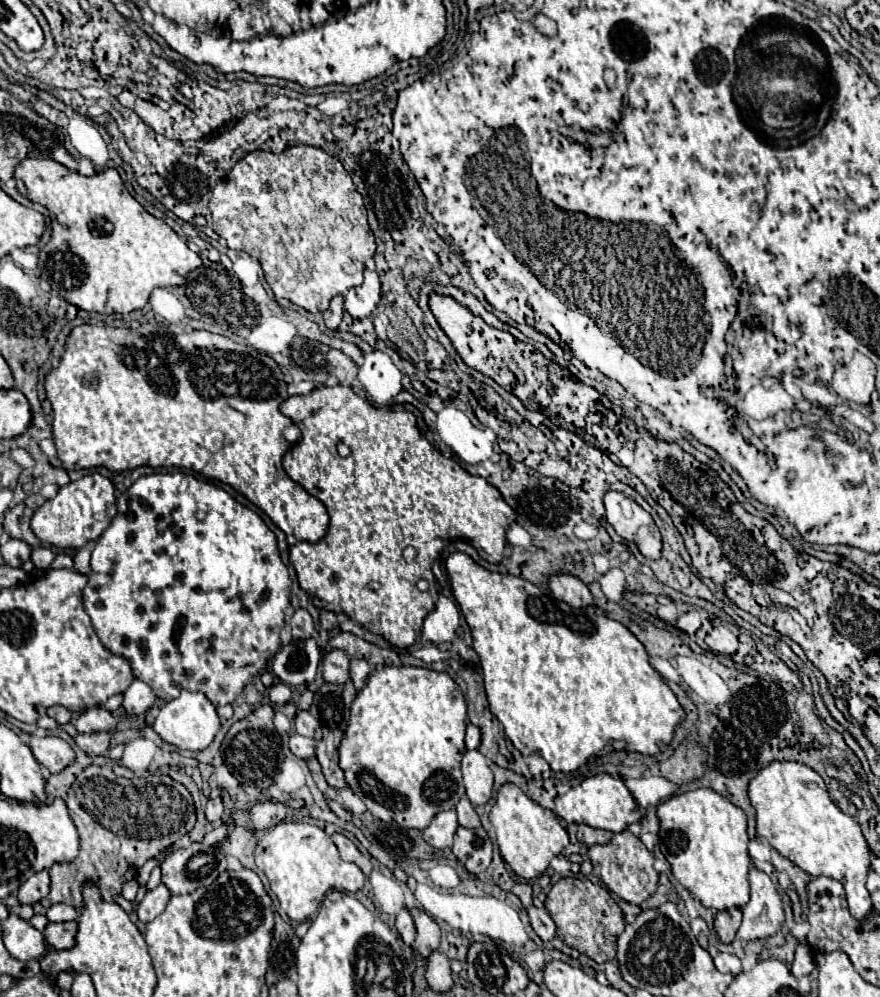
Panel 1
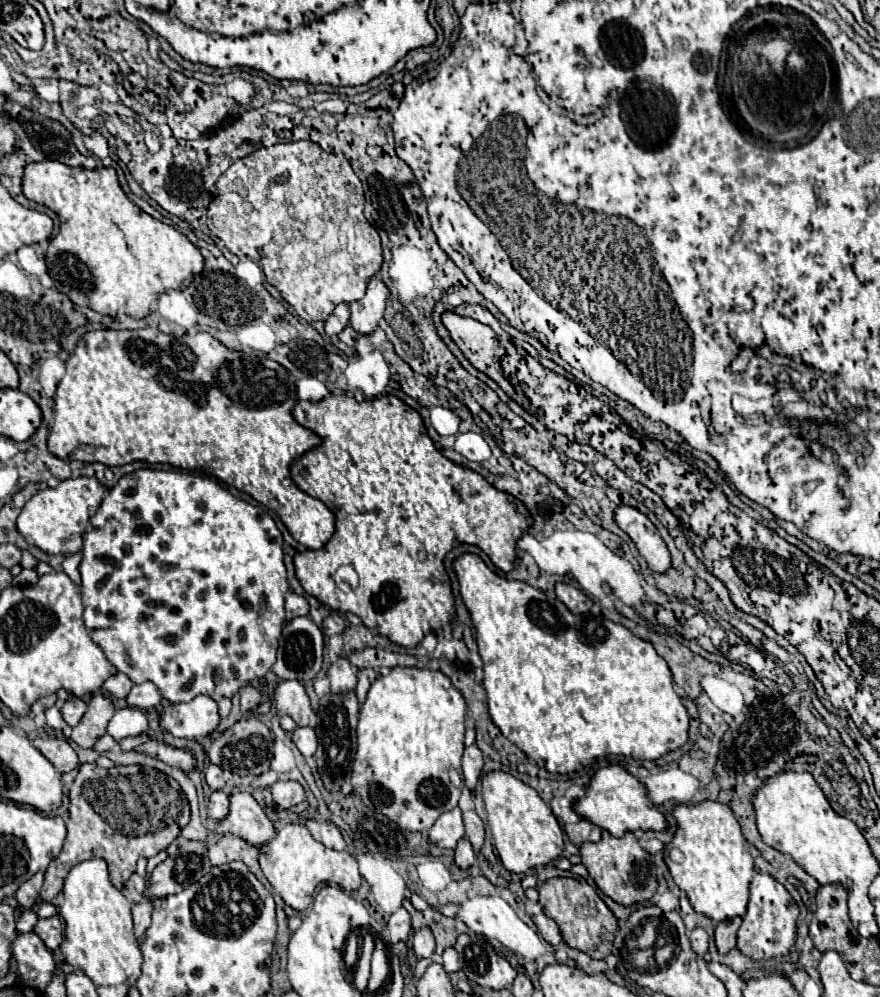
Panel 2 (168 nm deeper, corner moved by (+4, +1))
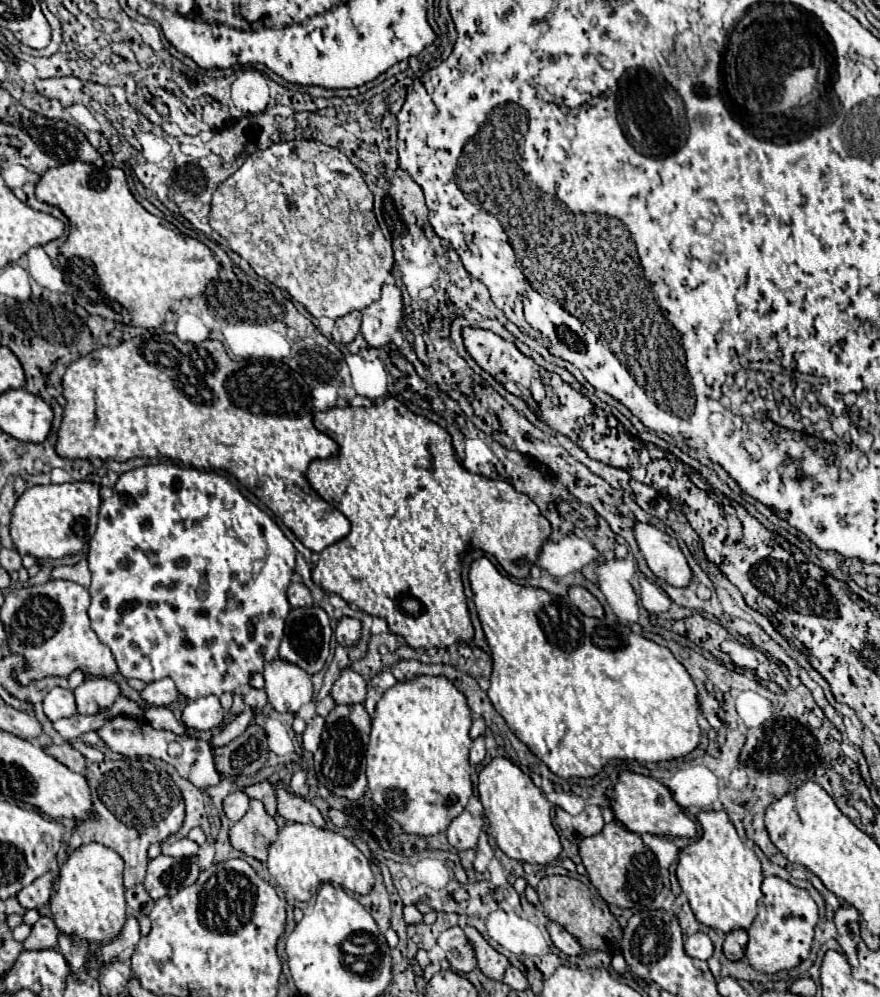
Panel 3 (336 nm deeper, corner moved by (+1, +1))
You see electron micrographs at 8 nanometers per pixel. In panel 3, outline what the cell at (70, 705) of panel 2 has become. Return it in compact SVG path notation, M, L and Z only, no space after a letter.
M53 687L47 697L43 699L43 713L51 719L63 719L63 717L71 717L77 713L75 707L75 697L69 689L61 689L61 687Z

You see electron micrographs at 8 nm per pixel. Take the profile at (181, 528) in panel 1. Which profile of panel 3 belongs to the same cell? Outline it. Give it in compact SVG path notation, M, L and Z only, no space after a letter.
M173 463L143 465L139 469L123 473L113 487L113 495L105 499L99 509L99 525L95 531L95 539L89 545L89 557L87 557L91 571L91 587L89 587L91 627L97 633L99 641L111 649L123 677L127 679L137 677L145 683L171 677L177 683L179 693L185 695L187 699L197 699L201 695L219 697L225 691L235 691L239 685L245 685L251 673L263 673L265 661L271 661L277 655L285 619L291 609L287 603L287 585L291 583L293 577L295 553L297 551L293 543L283 535L279 525L255 503L243 497L241 491L235 485L231 485L223 475L215 471L197 471L193 467L179 467Z

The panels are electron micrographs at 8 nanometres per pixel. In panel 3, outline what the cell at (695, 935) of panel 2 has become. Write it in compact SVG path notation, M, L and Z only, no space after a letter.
M695 933L685 939L685 953L689 957L707 961L713 955L713 943L705 933Z

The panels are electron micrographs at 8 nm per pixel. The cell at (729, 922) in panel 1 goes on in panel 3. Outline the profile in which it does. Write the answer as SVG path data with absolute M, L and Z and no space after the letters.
M735 929L735 931L727 933L725 943L723 943L723 953L727 959L731 959L731 961L743 959L745 947L747 947L747 933L743 929Z

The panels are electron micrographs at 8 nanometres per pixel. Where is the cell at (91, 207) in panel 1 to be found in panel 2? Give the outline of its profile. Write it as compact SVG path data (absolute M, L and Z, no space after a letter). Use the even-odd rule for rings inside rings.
M60 161L28 163L22 175L22 193L26 199L52 209L60 219L60 233L50 241L44 257L54 287L60 293L68 295L72 303L90 307L100 315L114 317L116 313L126 313L140 319L150 313L150 305L164 291L184 289L204 267L200 251L182 233L150 217L128 199L112 167L90 171L82 167L68 167ZM38 181L48 181L48 191L38 191Z

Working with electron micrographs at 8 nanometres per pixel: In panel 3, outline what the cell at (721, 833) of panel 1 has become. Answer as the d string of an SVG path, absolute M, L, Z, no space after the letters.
M701 811L697 819L703 827L703 835L679 853L679 885L699 923L723 933L749 929L757 915L757 901L761 899L761 861L753 849L739 839L725 811Z

